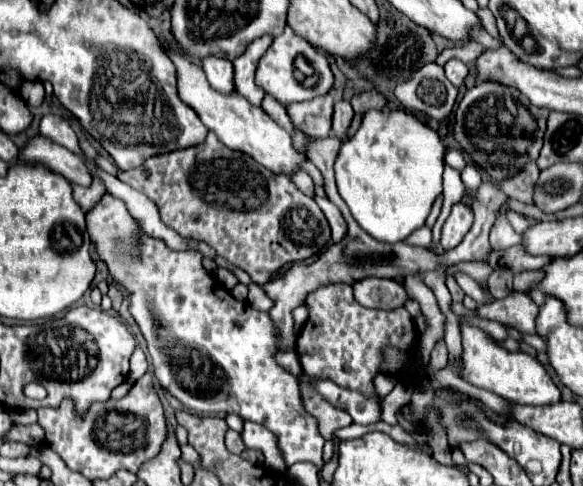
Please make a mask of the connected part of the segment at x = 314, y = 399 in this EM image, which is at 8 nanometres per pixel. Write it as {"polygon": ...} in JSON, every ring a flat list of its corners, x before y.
{"polygon":[[330,283,318,287,316,291,308,293,308,321,302,325,298,339,296,339,296,353,304,369,304,377,300,381,300,395,304,409,316,417,320,435,330,441,336,429,342,429,352,423,352,417,344,411,328,403,316,389,314,381,328,379,336,385,352,391,360,391,366,397,376,397,374,377,382,369,382,349,394,347,406,353,414,353,418,349,420,333,416,331,414,319,406,309,396,311,376,311,358,305,352,295,352,285,346,283]]}

